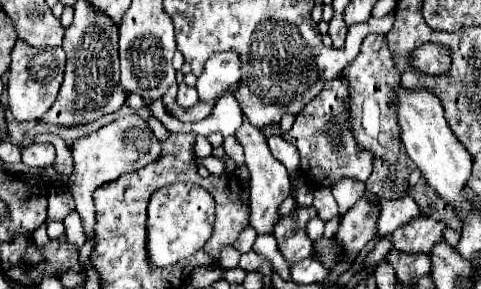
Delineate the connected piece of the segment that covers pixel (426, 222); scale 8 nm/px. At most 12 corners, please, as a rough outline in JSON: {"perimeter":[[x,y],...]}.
{"perimeter":[[420,217],[388,235],[402,253],[426,253],[448,225]]}

